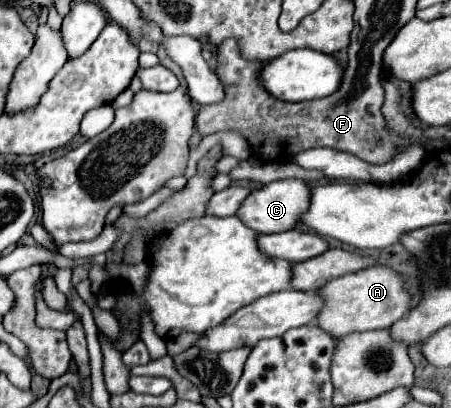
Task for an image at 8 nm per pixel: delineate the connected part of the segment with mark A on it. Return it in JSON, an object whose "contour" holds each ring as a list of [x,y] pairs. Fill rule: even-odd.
{"contour":[[[373,265],[361,269],[357,273],[341,275],[315,291],[323,299],[323,307],[319,309],[313,325],[327,331],[333,339],[343,339],[355,331],[375,331],[387,329],[397,319],[401,319],[409,311],[409,293],[405,291],[403,281],[389,267]]]}

